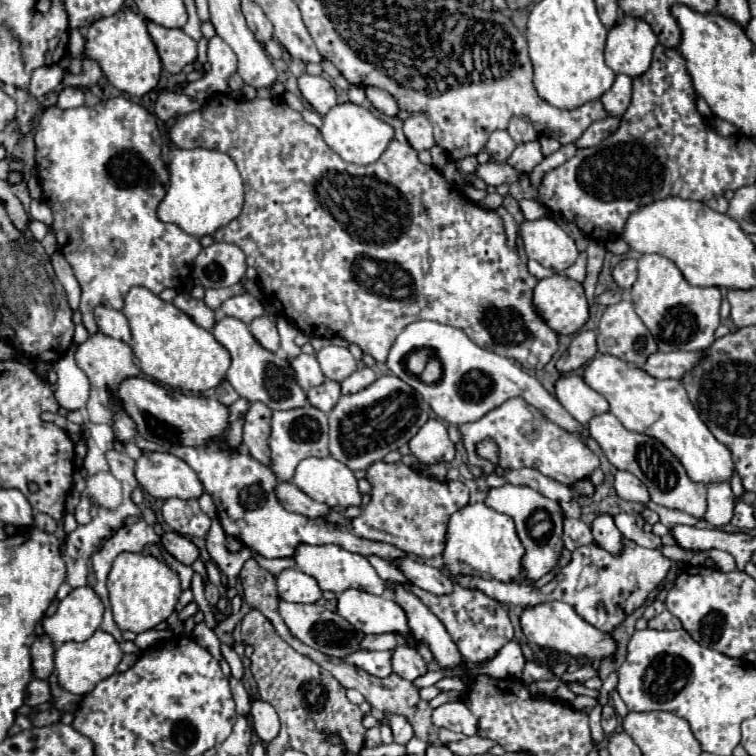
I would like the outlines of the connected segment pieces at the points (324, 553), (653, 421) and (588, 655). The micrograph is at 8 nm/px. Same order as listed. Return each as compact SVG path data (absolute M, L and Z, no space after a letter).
M301 543L301 545L297 545L293 559L297 563L297 569L315 577L323 591L333 591L335 595L343 593L345 589L359 589L359 591L367 591L367 593L373 593L373 595L383 595L383 591L385 591L385 581L375 573L375 569L367 561L367 557L363 557L359 553L349 553L339 545L307 545L307 543Z
M609 353L597 355L593 361L589 361L583 367L581 377L591 389L607 399L609 411L627 429L657 437L683 463L693 481L707 485L709 481L731 479L731 471L735 469L735 465L729 449L719 443L701 421L679 379L655 379L641 367L631 365Z
M561 601L541 603L531 609L525 609L521 615L521 627L531 645L539 645L545 649L557 649L559 653L569 655L569 657L585 657L589 661L613 659L617 651L617 641L609 633L603 633L597 627L589 625L585 619L581 619L575 613L571 605L565 605Z

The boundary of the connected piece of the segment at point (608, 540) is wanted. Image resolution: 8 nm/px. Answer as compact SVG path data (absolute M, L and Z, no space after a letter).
M599 513L593 523L591 523L591 531L595 541L607 549L609 553L619 553L621 551L621 533L613 521L613 515L607 513Z

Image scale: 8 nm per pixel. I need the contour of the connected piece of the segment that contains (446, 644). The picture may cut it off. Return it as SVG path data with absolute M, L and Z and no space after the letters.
M389 581L387 587L393 589L395 601L407 613L411 637L417 643L425 643L431 649L431 653L437 659L439 667L441 669L463 667L463 659L461 659L461 653L459 653L457 645L453 643L451 635L445 629L445 625L431 613L431 609L427 605L423 605L423 601L419 597L405 591L399 583Z

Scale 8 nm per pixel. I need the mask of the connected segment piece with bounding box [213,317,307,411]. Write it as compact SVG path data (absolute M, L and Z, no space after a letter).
M223 317L217 321L215 329L213 329L215 339L225 345L231 353L231 367L227 371L227 381L233 385L233 389L239 393L239 397L247 399L247 401L261 401L265 403L269 409L277 411L277 409L295 409L295 407L303 407L307 405L307 393L299 387L299 383L295 381L295 371L291 367L291 361L281 355L281 359L267 351L249 331L249 327L233 317Z

